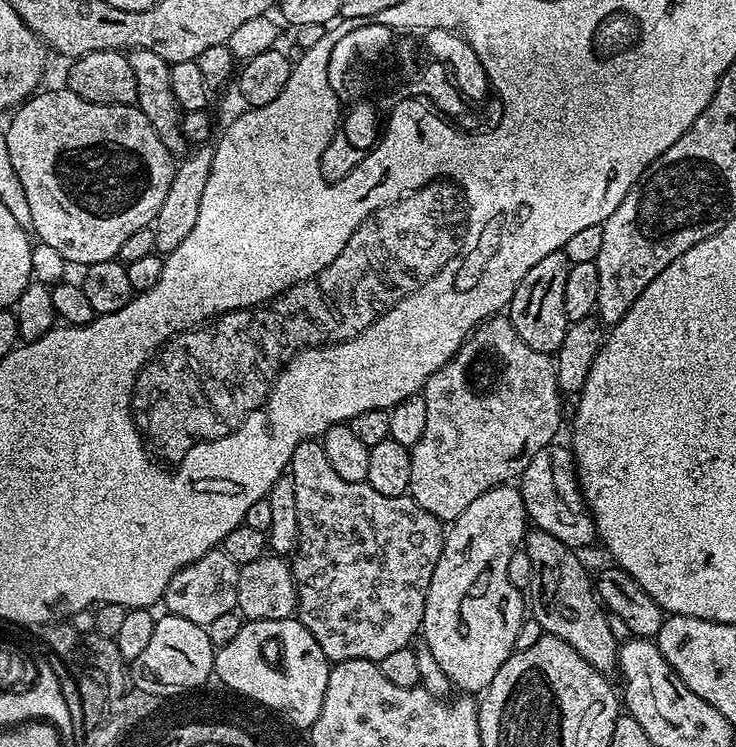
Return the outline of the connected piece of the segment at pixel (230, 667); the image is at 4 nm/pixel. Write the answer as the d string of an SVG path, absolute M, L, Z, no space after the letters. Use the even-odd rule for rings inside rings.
M299 619L287 620L250 620L241 623L238 634L218 649L214 656L214 676L220 679L225 689L233 688L238 693L252 693L259 700L268 701L277 708L284 708L293 720L306 724L316 720L322 710L322 698L326 698L326 682L330 662L322 654L322 646L314 642L314 634L300 624Z

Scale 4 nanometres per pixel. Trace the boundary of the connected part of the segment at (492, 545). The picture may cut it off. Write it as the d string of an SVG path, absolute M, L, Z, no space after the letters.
M507 483L499 484L497 488L486 490L486 494L478 494L478 498L474 498L474 502L470 502L470 506L466 506L466 510L462 510L462 514L458 514L458 518L451 521L450 527L447 529L444 538L444 549L438 558L438 566L434 566L434 574L430 578L430 586L426 594L426 610L424 611L424 623L422 625L422 644L423 647L430 650L430 654L434 654L438 666L442 666L442 670L446 670L446 678L450 678L452 685L459 689L461 693L483 693L484 689L490 686L494 674L498 674L498 670L502 670L502 662L506 662L506 658L510 658L513 654L519 628L526 619L526 600L525 597L524 600L520 597L523 596L521 589L516 588L514 582L510 582L508 571L510 570L510 558L518 550L518 545L523 541L529 524L530 521L524 509L519 487Z

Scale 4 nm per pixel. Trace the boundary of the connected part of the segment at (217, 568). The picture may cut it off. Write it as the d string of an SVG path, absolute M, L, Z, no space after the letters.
M223 550L207 552L202 558L179 568L170 578L170 586L164 591L163 607L171 615L186 618L186 622L207 625L222 614L237 611L238 574L240 565L235 564Z

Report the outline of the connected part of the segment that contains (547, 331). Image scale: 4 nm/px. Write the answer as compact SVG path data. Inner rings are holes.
M564 251L546 254L542 262L530 266L526 278L518 282L518 290L514 290L514 298L508 303L506 315L514 330L518 330L518 338L539 352L556 353L562 346L562 338L566 338L570 323L566 318L566 274L569 267Z

